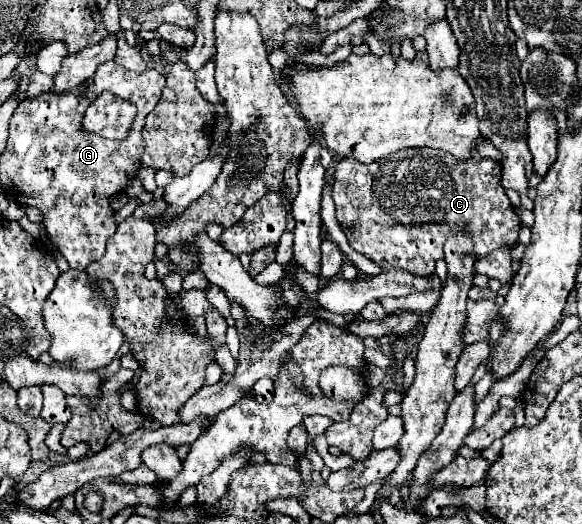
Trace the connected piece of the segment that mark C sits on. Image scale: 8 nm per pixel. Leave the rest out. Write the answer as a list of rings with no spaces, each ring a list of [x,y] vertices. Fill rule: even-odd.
[[[426,147],[402,149],[396,155],[370,165],[362,165],[352,157],[340,159],[334,171],[332,199],[336,203],[336,219],[348,235],[352,249],[366,255],[382,269],[406,269],[424,277],[426,273],[434,273],[434,263],[444,257],[444,241],[458,229],[472,233],[474,253],[478,253],[478,259],[486,257],[500,245],[512,247],[518,241],[520,219],[514,215],[514,207],[500,185],[502,167],[498,161],[488,161],[477,150],[475,152],[476,155],[466,161],[458,161],[450,153]]]

